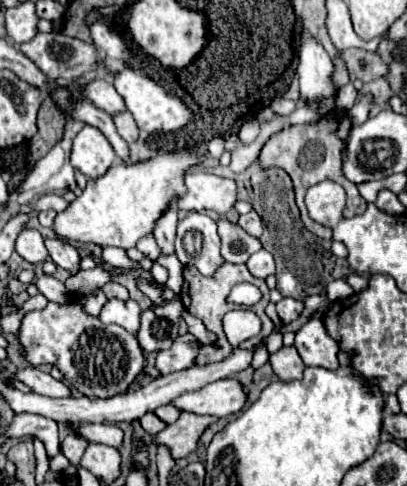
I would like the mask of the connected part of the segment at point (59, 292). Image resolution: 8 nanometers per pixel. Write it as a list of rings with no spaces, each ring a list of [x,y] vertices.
[[[40,276],[38,280],[36,280],[36,286],[38,286],[38,290],[48,298],[48,300],[52,300],[52,302],[68,302],[70,300],[70,296],[68,296],[68,290],[66,290],[66,286],[64,286],[64,282],[60,282],[60,280],[56,280],[54,276]]]

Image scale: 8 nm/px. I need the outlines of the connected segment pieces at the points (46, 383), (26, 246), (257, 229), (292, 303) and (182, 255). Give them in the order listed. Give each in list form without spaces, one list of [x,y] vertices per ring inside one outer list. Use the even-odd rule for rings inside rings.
[[[20,368],[20,370],[16,370],[12,380],[18,380],[18,382],[26,384],[36,394],[54,396],[54,398],[70,396],[70,388],[64,382],[54,380],[50,374],[38,370],[38,368]]]
[[[24,228],[16,240],[16,252],[30,264],[44,262],[48,258],[48,250],[44,246],[44,238],[38,230]]]
[[[254,210],[248,212],[246,216],[240,216],[238,226],[242,226],[248,234],[252,234],[256,238],[260,238],[260,234],[262,234],[262,220],[260,220],[260,216]]]
[[[282,298],[276,304],[276,310],[282,322],[294,322],[300,316],[300,310],[304,310],[304,302],[296,298]]]
[[[190,212],[178,222],[176,256],[184,266],[196,266],[200,274],[212,276],[222,264],[218,224],[200,212]]]

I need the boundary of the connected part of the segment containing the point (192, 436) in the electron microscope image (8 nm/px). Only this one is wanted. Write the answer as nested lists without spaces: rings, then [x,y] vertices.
[[[182,412],[174,424],[166,426],[160,434],[154,436],[154,442],[168,446],[172,452],[172,458],[180,460],[196,448],[196,442],[202,436],[202,432],[214,422],[218,422],[216,416],[200,416],[200,414]]]

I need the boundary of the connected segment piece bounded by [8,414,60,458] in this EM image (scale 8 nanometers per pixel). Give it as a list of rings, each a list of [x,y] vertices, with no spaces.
[[[16,414],[14,422],[8,426],[8,436],[14,436],[14,438],[36,436],[46,446],[48,458],[54,458],[60,454],[58,422],[52,418],[44,418],[40,414]]]

